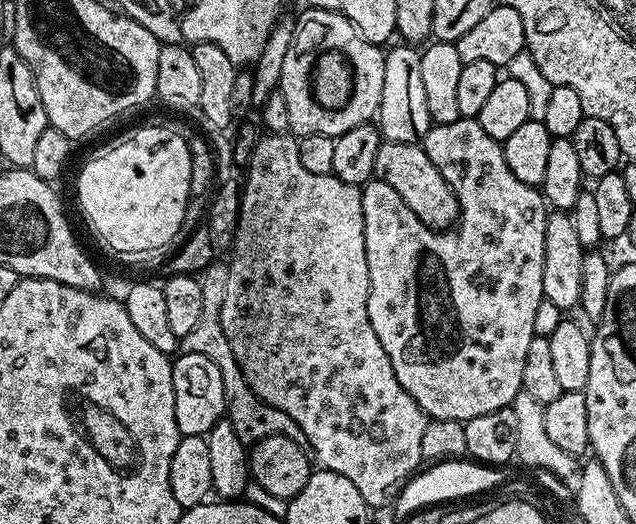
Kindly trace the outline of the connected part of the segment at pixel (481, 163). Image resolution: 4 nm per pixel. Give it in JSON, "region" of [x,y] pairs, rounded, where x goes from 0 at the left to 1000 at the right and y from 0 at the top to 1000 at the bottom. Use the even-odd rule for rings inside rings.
{"region":[[[723,225],[714,235],[684,237],[673,248],[664,275],[676,298],[676,307],[689,321],[689,326],[695,328],[695,338],[701,342],[722,384],[723,429],[748,422],[748,441],[767,437],[764,445],[783,445],[783,437],[789,437],[799,418],[805,422],[805,410],[818,410],[818,376],[824,376],[824,365],[841,361],[841,355],[824,351],[810,340],[808,330],[796,313],[788,271],[764,258],[753,229],[747,225]]]}

